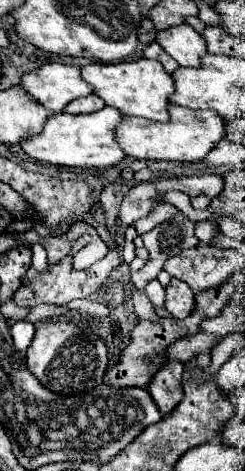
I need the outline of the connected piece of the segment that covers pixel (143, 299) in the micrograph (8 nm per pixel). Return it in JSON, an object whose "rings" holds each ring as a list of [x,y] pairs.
{"rings":[[[130,285],[130,289],[132,289],[134,309],[136,309],[136,313],[138,313],[142,319],[162,319],[160,315],[156,315],[154,305],[150,303],[150,299],[148,299],[144,293],[138,293],[138,291],[134,289],[134,285]]]}

